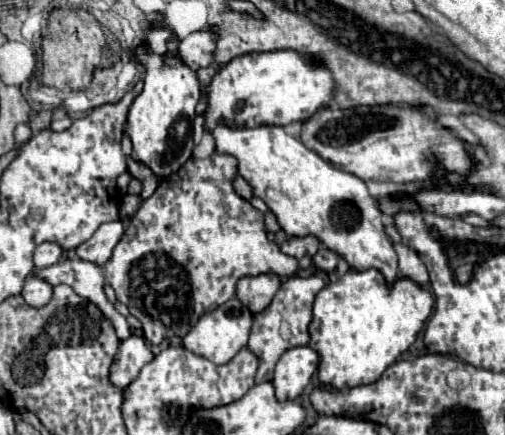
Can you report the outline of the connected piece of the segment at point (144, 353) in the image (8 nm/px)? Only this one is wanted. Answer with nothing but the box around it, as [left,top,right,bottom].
[111,335,155,387]

